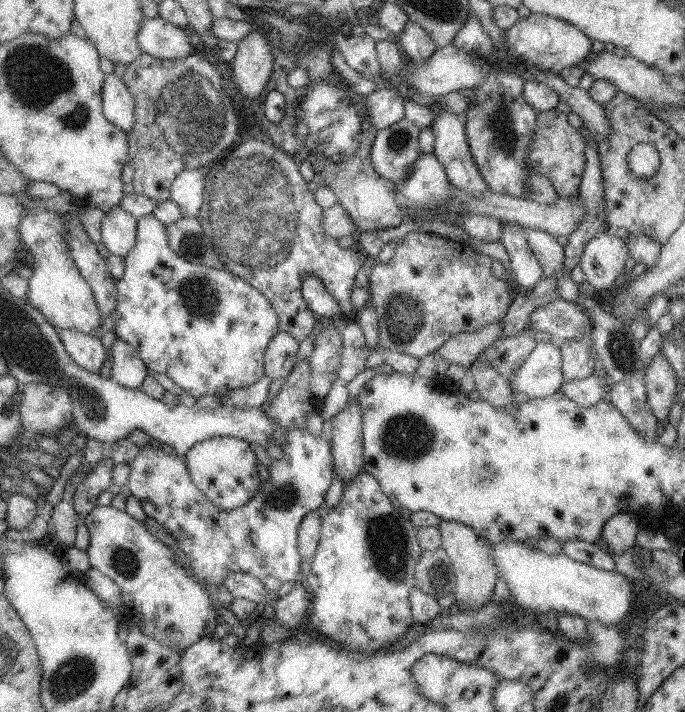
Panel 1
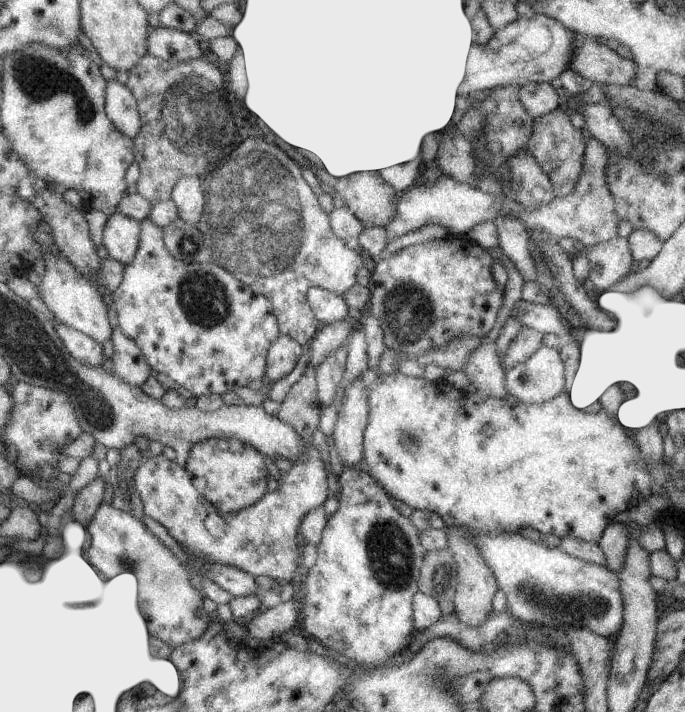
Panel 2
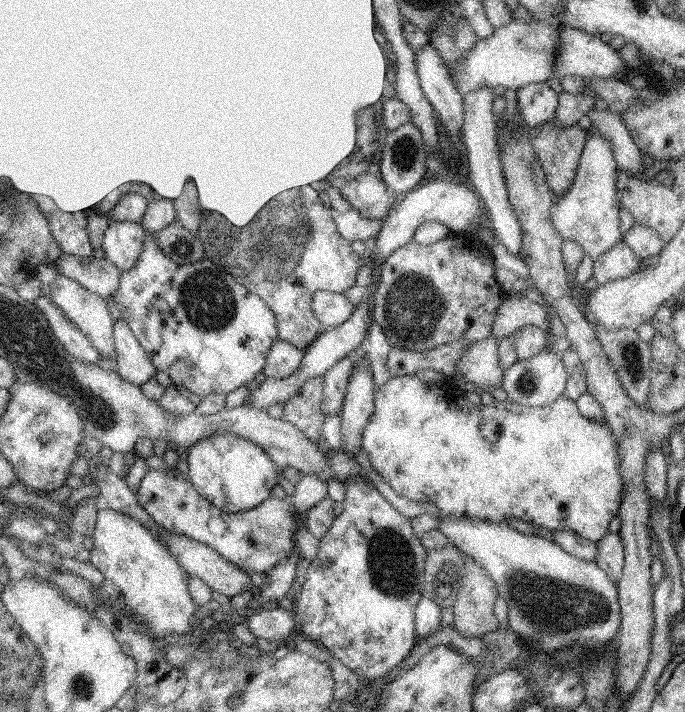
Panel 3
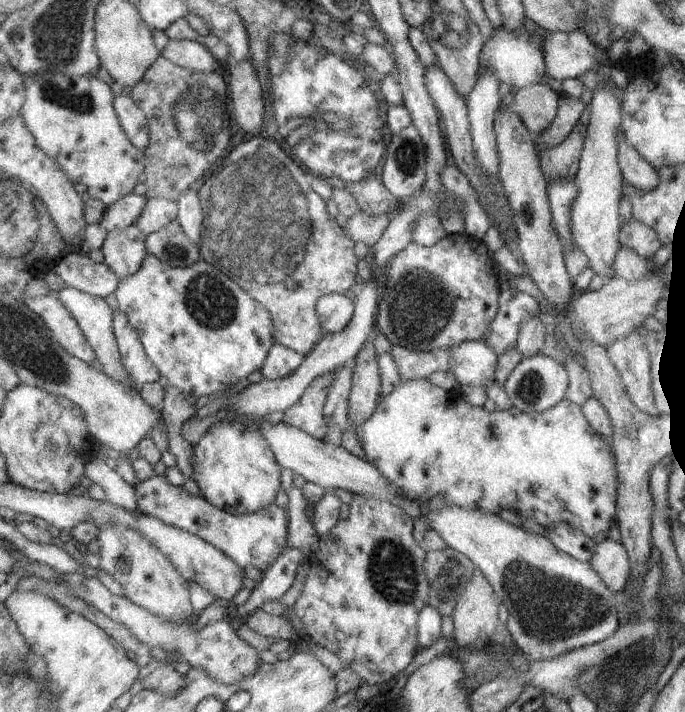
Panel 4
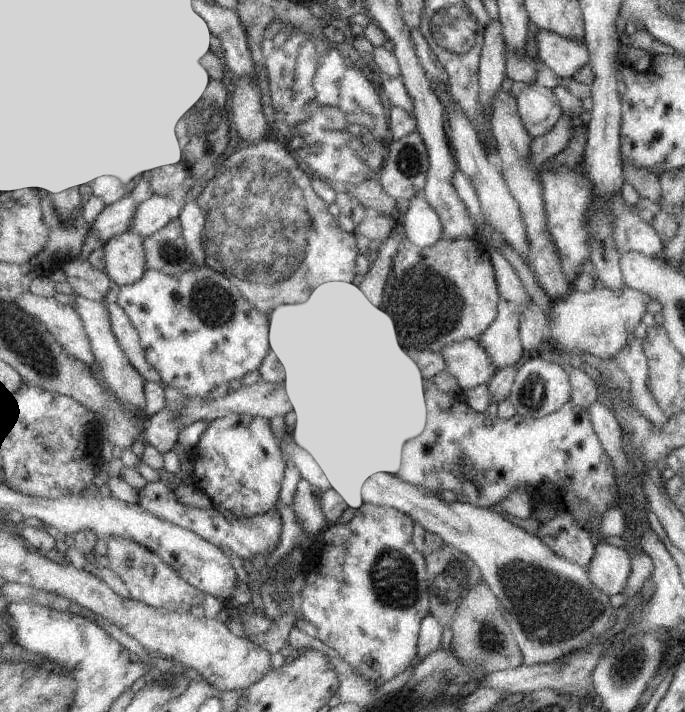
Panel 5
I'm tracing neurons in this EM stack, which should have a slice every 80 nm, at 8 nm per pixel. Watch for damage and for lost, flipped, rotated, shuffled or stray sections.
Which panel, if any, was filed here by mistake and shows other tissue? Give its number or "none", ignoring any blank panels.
none

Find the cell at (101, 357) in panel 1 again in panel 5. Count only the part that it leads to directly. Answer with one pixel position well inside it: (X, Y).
(66, 322)

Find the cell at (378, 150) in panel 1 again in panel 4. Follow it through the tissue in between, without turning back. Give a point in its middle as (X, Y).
(404, 166)

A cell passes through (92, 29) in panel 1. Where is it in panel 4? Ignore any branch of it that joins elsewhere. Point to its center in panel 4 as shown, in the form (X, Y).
(125, 43)

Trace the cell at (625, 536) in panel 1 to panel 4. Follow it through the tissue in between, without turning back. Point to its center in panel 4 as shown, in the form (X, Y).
(609, 560)

